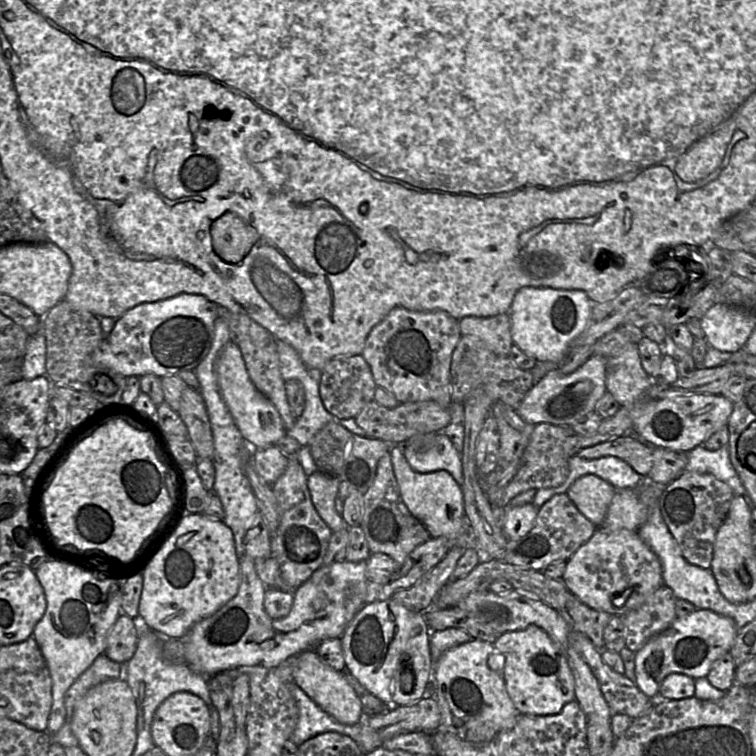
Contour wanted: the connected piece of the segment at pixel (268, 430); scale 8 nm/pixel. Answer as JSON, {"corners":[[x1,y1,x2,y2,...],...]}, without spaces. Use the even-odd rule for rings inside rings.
{"corners":[[232,341,221,349,215,363,222,398,246,443,252,449,276,445,286,435,282,419,271,403,252,383,239,347]]}

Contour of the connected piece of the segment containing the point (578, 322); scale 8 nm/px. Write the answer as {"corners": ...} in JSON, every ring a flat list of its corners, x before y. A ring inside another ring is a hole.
{"corners":[[523,287,510,307,510,331,513,344,537,362,560,364,571,343,585,330,593,304,581,290]]}

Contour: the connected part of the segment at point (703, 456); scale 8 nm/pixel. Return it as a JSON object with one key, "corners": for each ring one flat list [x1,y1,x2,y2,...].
{"corners":[[700,445,685,453,688,457,685,472,711,474,726,483,735,495,747,497,747,491,730,462,728,445,716,451]]}

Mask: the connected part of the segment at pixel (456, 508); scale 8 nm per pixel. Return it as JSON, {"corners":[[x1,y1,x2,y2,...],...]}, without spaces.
{"corners":[[400,446,390,449,392,466,403,502,428,530,432,538,447,537,455,546,478,549,475,533,467,521,462,487,447,471,417,473,411,469]]}

